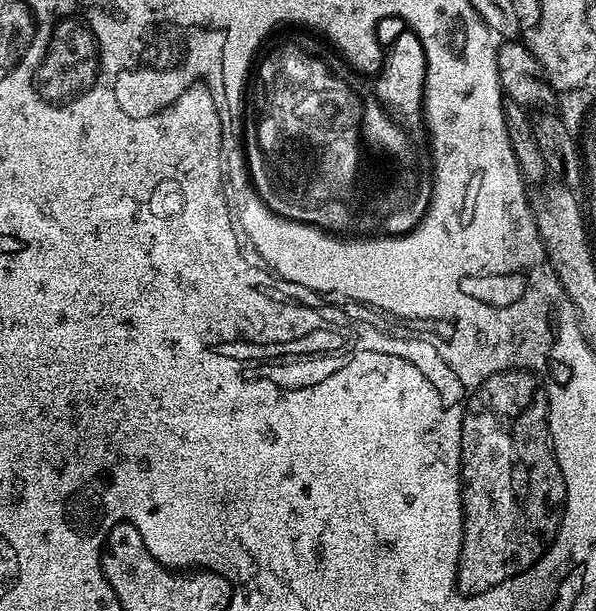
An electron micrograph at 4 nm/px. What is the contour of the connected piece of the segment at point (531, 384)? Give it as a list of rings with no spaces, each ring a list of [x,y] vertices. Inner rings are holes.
[[[505,370],[488,376],[484,384],[466,399],[462,412],[462,497],[468,500],[468,562],[474,569],[474,582],[478,588],[498,588],[510,578],[522,574],[546,551],[546,547],[558,535],[558,525],[562,523],[562,508],[566,504],[566,485],[558,462],[550,444],[550,407],[546,405],[546,391],[536,374],[529,370]]]

